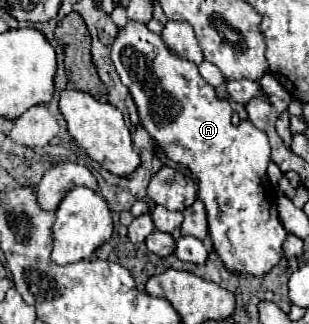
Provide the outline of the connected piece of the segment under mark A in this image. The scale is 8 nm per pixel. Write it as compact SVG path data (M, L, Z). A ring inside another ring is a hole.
M128 20L128 24L118 30L118 36L112 44L112 62L122 84L128 86L138 106L138 114L146 132L158 144L168 144L164 146L164 154L170 160L190 168L192 174L198 178L198 198L206 206L210 238L226 268L254 276L268 274L280 262L282 242L288 234L278 220L276 192L266 176L266 166L270 162L268 136L262 130L254 128L252 122L240 122L240 126L232 126L230 102L216 98L216 90L202 80L196 64L172 54L162 44L160 34L150 32L146 24Z

